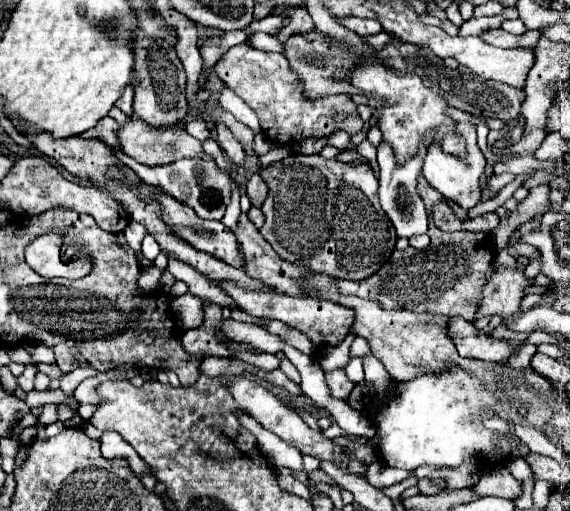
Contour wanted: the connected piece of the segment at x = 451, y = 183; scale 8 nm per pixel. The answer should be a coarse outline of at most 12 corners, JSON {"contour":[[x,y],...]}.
{"contour":[[458,123],[466,159],[428,149],[422,175],[444,199],[470,209],[480,201],[486,159],[476,127]]}

